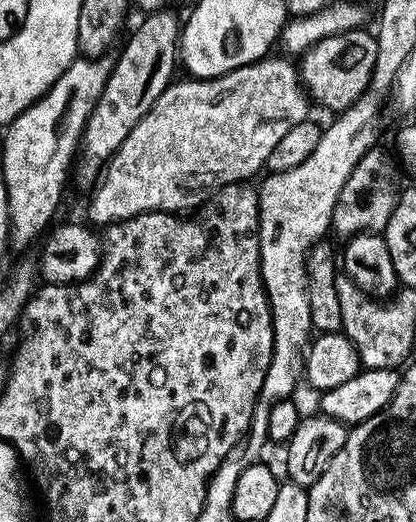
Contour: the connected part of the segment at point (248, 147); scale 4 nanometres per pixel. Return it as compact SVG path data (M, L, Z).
M282 56L283 58L273 57L263 57L257 62L249 63L248 66L239 67L235 71L216 78L186 80L187 82L172 81L171 85L165 88L165 92L161 92L161 96L153 104L153 108L149 108L149 112L145 112L145 116L141 116L141 120L137 120L133 132L129 132L129 136L125 136L125 144L121 144L121 148L107 163L97 185L94 187L93 193L95 195L92 196L91 207L87 210L88 216L92 218L90 221L96 227L106 228L113 222L120 222L138 214L148 214L154 210L163 210L167 214L191 212L194 211L191 210L194 206L201 205L205 198L209 197L210 194L212 197L221 187L234 182L246 182L254 179L254 174L259 169L262 171L266 167L269 152L273 152L273 148L277 148L277 143L285 137L285 132L289 132L289 128L297 128L297 124L308 121L309 118L309 114L307 114L309 95L299 77L296 63L287 56Z

